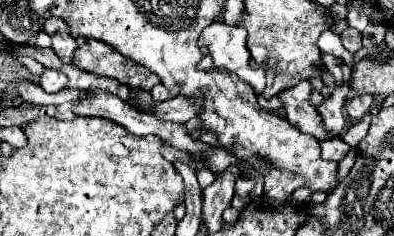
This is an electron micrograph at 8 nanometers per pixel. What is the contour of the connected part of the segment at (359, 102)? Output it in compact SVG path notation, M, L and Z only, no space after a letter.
M362 94L362 96L356 96L356 98L352 98L344 108L346 108L346 112L348 112L348 116L350 118L356 118L356 120L360 120L368 110L370 110L370 106L372 106L372 102L374 102L374 98L372 98L372 94Z

